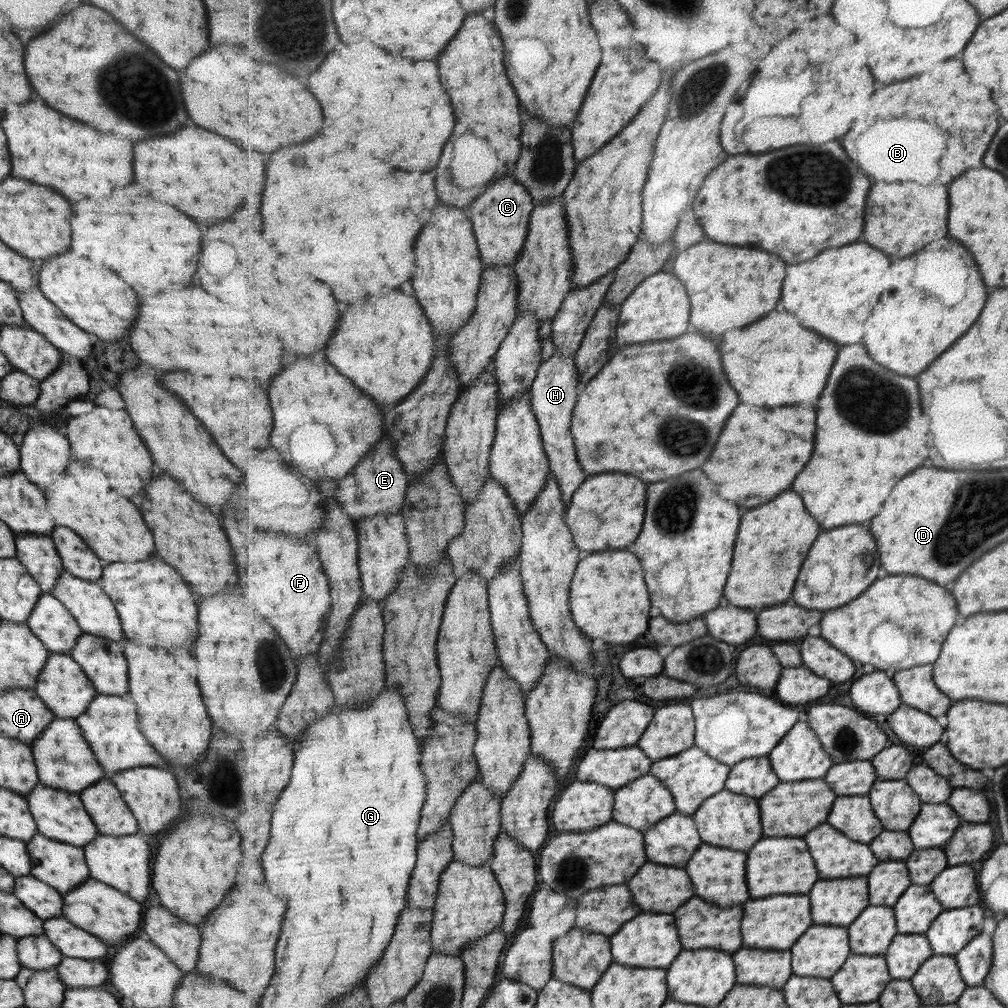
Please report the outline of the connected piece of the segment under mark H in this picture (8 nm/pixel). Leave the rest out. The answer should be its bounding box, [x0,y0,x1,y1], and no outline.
[530,352,587,508]

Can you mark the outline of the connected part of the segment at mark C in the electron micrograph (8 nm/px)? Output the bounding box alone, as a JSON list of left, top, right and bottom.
[469,174,534,267]

